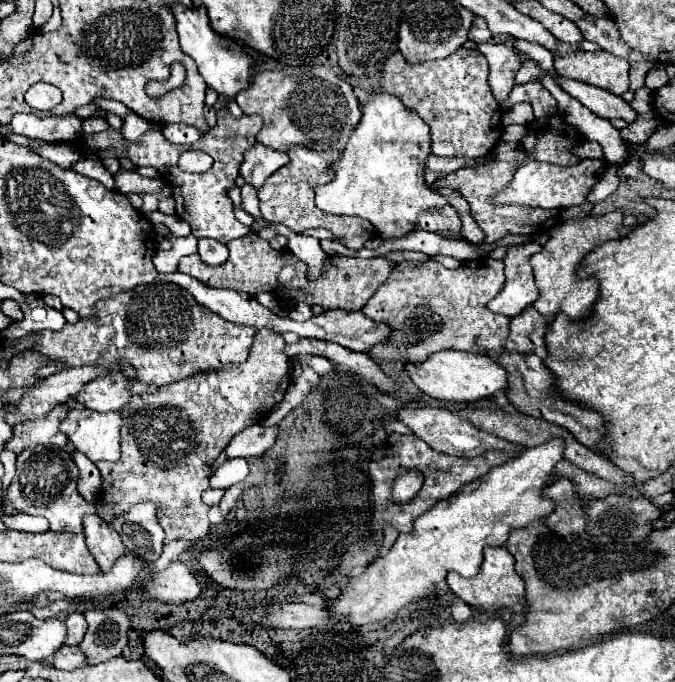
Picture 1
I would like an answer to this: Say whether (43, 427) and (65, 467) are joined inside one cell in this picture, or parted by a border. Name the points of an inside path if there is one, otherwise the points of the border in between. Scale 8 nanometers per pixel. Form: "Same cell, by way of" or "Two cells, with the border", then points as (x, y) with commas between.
Two cells, with the border (17, 455), (20, 452), (23, 452), (24, 448), (34, 447), (37, 445), (56, 445), (60, 448), (68, 447)

